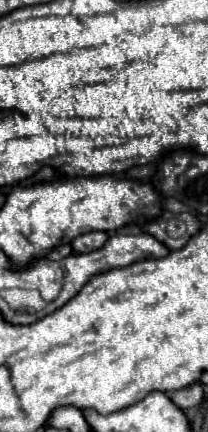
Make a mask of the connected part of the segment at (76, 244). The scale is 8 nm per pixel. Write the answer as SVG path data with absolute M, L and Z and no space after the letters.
M90 231L90 233L84 233L84 235L76 237L76 239L72 239L70 245L72 245L72 249L76 253L90 253L90 251L100 249L106 243L106 239L108 239L106 233L102 233L102 231Z

